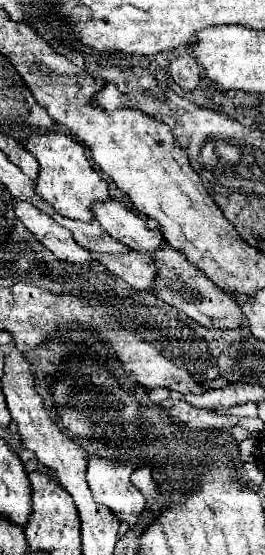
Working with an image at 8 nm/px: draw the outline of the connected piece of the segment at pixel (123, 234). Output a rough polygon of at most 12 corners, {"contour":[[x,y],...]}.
{"contour":[[116,200],[92,212],[112,238],[154,254],[166,244],[134,210]]}

